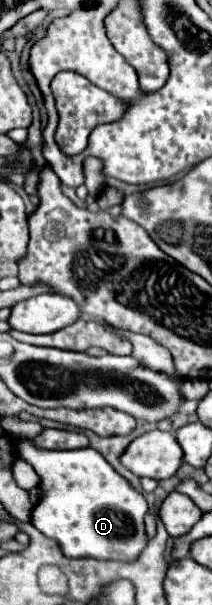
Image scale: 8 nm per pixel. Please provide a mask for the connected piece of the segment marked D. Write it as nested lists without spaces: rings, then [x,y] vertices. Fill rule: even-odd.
[[[22,439],[20,455],[40,477],[38,487],[42,497],[32,509],[30,523],[48,539],[54,539],[66,557],[134,561],[140,555],[146,545],[144,515],[148,503],[144,495],[120,477],[96,449],[44,451],[36,449],[28,439]]]

